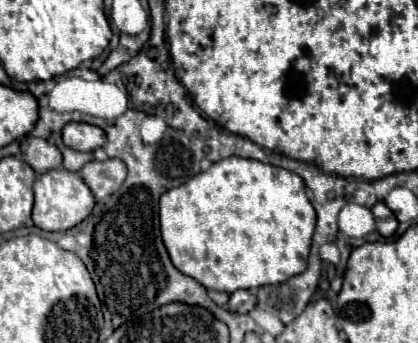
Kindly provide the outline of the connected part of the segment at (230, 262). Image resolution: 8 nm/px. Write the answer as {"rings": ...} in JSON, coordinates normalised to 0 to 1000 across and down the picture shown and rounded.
{"rings":[[[581,458],[529,464],[447,534],[395,557],[380,592],[380,633],[385,697],[404,726],[400,738],[414,773],[433,796],[476,819],[490,843],[533,854],[658,831],[725,796],[754,668],[754,609],[730,569],[730,534],[720,516],[677,487]]]}

